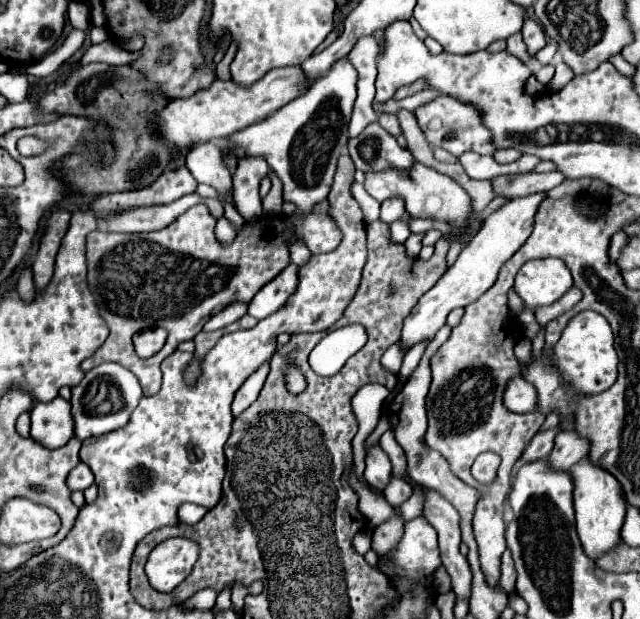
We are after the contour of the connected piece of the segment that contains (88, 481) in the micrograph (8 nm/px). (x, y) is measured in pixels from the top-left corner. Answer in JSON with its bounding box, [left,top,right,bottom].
[67,463,93,491]

